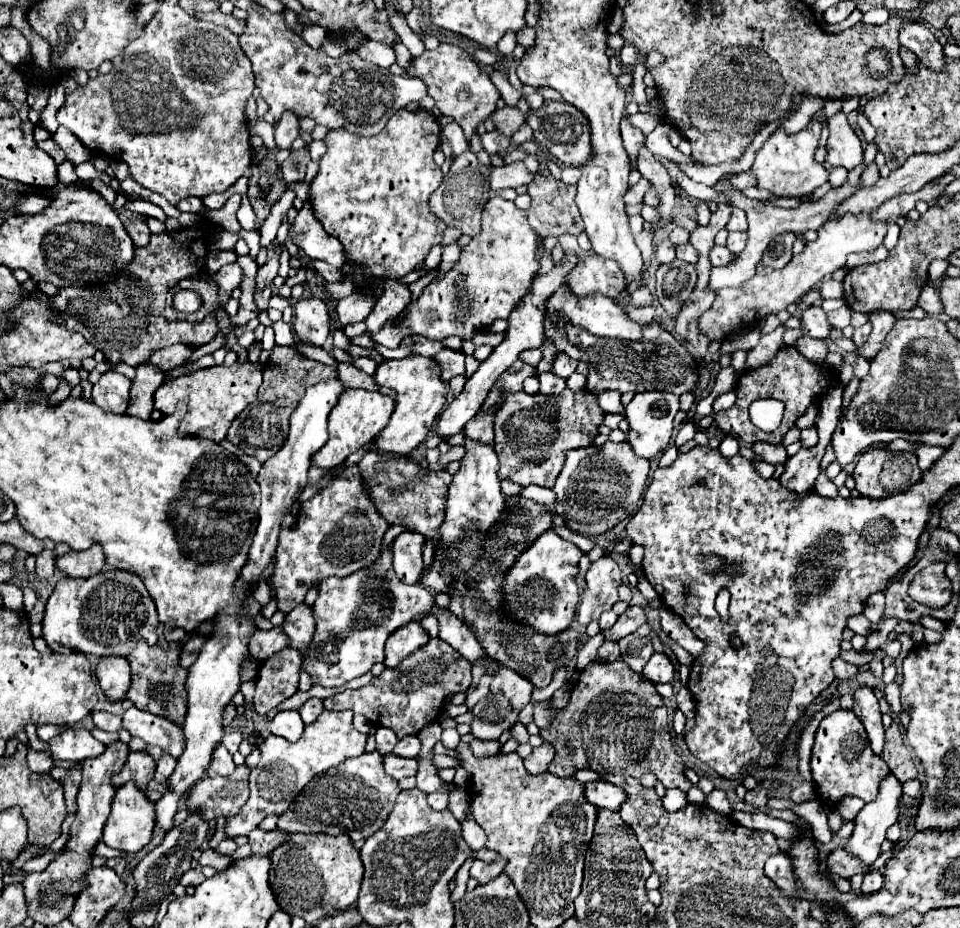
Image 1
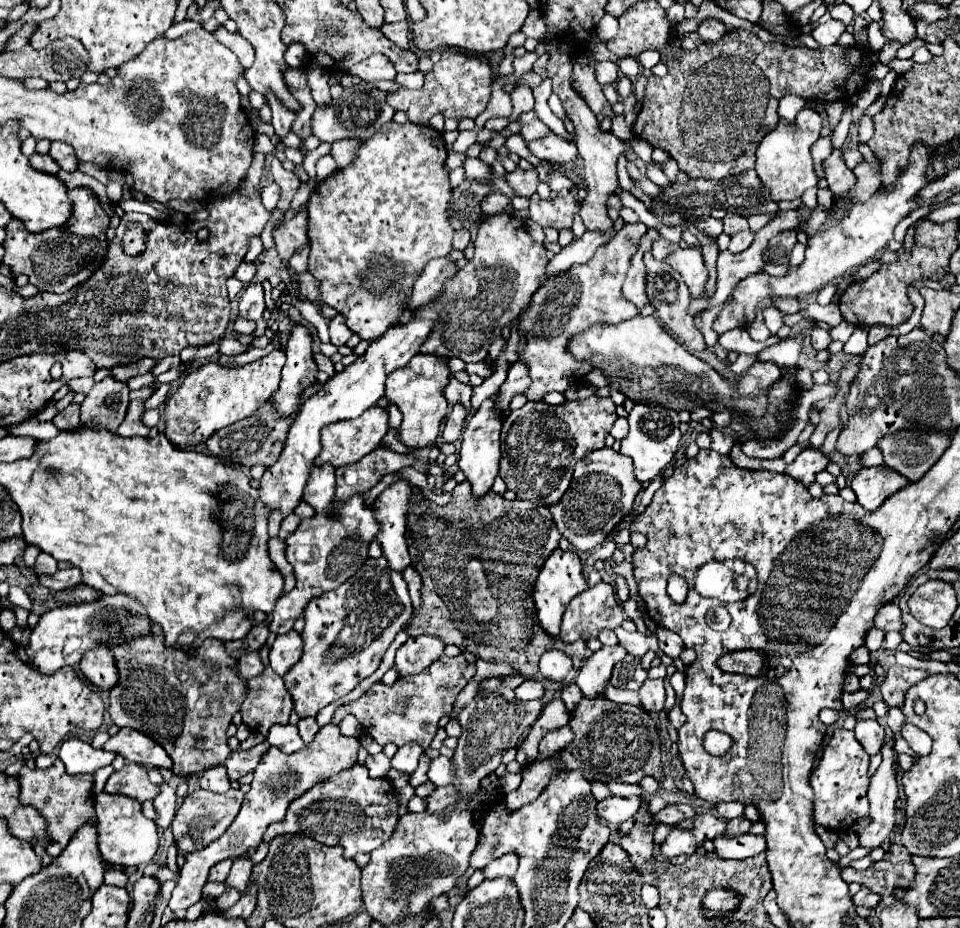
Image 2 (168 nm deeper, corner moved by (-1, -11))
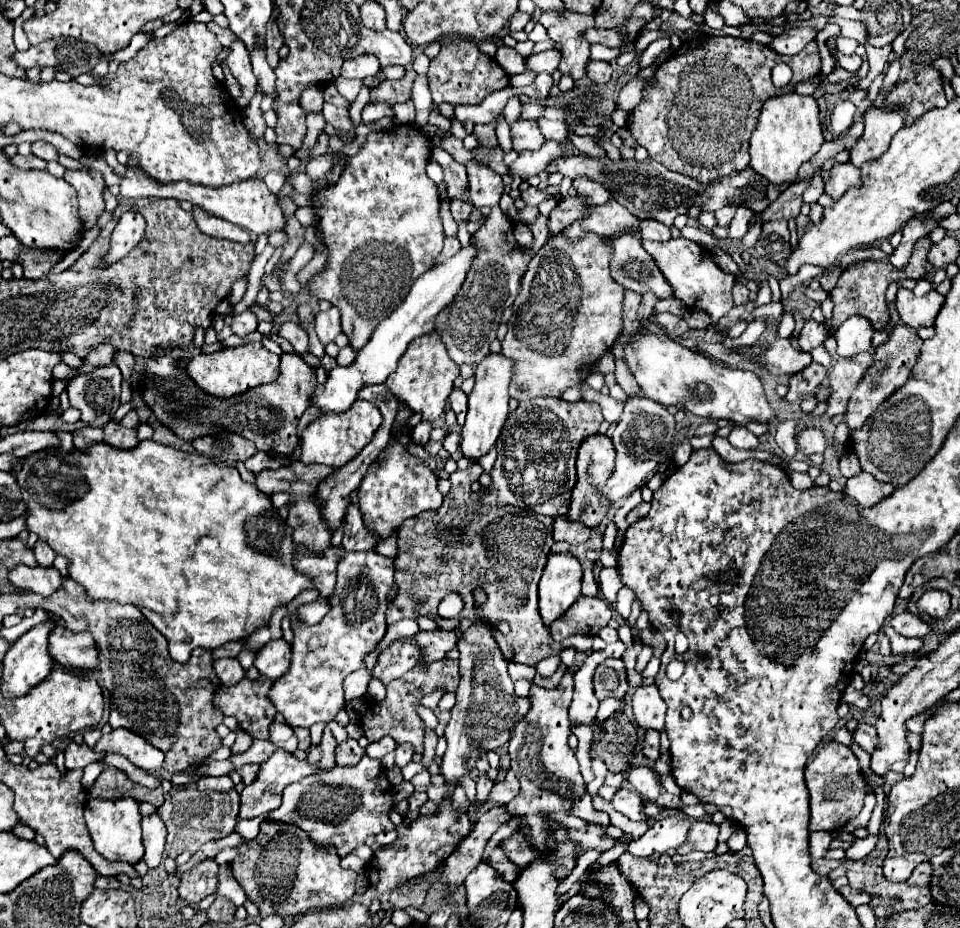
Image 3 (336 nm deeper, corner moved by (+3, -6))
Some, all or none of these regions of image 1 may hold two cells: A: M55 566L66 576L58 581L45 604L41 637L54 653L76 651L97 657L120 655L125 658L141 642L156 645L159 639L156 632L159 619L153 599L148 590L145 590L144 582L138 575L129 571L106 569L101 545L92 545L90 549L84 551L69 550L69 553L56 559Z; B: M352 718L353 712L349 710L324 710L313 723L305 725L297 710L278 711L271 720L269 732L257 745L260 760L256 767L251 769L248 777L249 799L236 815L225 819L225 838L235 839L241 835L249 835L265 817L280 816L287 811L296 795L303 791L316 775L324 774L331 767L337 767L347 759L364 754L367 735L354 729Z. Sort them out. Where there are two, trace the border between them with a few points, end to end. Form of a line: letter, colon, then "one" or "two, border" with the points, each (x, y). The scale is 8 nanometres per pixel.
A: two, border (105, 569), (86, 578), (66, 577)
B: two, border (305, 725), (300, 736), (294, 741), (288, 741), (276, 734), (268, 733)

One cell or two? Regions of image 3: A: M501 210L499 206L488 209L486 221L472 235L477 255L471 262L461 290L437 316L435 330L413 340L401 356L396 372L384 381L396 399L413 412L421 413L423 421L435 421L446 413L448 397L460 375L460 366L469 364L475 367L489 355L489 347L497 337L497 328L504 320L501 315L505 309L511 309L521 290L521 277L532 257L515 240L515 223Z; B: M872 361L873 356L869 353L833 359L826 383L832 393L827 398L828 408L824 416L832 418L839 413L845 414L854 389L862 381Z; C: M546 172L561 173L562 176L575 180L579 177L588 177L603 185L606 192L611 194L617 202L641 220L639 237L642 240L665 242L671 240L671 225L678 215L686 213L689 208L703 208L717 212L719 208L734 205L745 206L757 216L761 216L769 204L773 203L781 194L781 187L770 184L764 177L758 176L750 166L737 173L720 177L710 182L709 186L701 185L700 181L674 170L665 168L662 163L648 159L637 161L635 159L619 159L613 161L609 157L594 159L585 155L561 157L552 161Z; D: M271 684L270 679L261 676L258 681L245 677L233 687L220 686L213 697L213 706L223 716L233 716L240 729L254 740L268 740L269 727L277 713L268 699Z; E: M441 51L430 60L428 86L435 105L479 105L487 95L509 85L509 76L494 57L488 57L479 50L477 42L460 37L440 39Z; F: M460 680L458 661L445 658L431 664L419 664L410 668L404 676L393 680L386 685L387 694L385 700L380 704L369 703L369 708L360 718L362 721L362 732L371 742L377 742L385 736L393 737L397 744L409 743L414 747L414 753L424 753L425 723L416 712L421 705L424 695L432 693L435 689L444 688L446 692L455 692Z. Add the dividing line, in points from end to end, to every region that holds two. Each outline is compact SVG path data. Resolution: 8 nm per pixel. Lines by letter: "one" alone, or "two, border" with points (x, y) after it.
A: two, border (436, 330), (449, 356), (459, 366)
B: one
C: two, border (641, 220), (654, 218), (670, 226)
D: one
E: one
F: one

